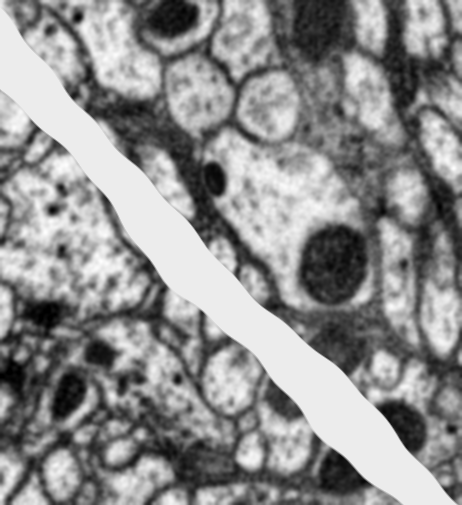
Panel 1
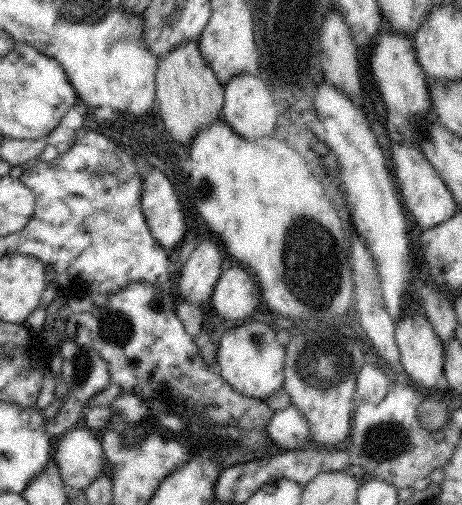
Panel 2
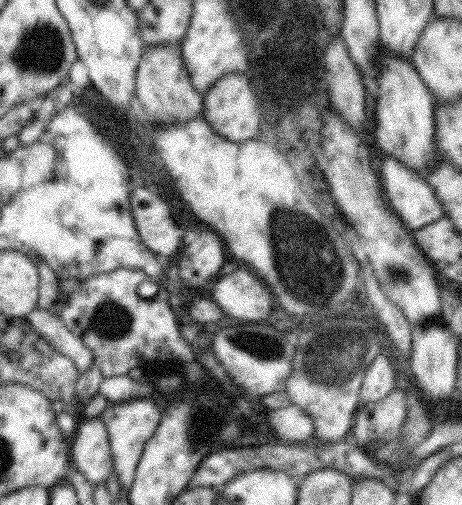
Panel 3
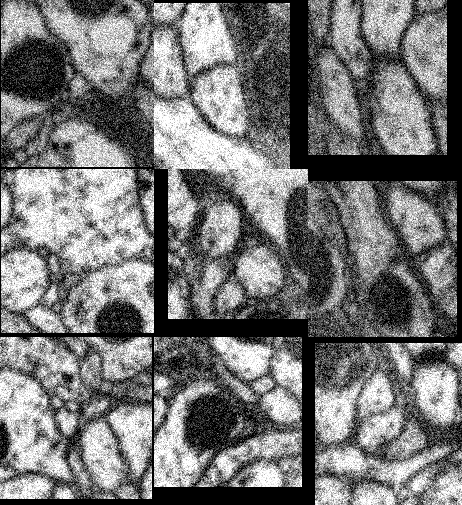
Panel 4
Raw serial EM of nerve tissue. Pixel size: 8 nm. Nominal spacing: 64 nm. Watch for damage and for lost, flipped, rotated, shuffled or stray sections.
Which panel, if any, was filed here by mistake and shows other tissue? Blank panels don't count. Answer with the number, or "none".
none

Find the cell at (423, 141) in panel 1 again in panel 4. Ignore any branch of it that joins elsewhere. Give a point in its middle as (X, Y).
(416, 218)

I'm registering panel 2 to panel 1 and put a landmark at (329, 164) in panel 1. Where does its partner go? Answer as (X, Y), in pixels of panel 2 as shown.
(305, 164)

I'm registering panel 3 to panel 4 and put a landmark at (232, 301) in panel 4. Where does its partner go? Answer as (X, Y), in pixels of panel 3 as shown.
(213, 316)

